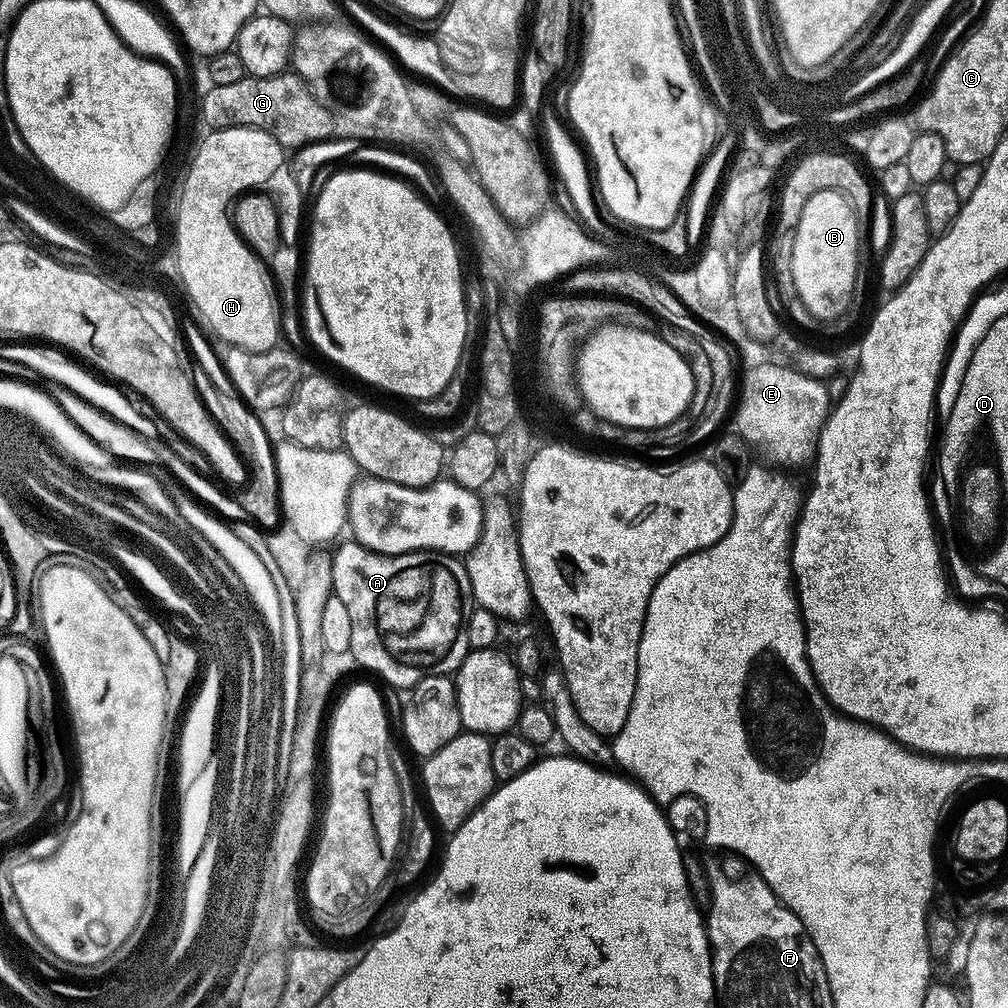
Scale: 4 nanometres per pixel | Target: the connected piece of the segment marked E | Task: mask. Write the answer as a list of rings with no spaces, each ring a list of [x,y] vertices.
[[[763,362],[756,364],[738,384],[740,401],[736,404],[734,431],[753,449],[768,452],[773,465],[784,470],[811,465],[820,445],[820,435],[828,420],[830,401],[823,379],[802,374],[794,368]]]

